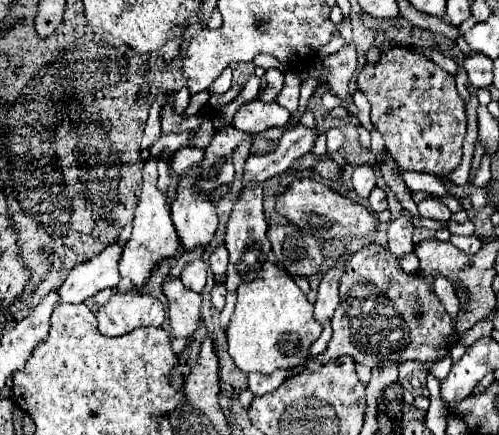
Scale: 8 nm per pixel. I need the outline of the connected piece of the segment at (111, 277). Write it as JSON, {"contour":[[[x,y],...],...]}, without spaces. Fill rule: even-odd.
{"contour":[[[112,242],[90,260],[78,262],[70,270],[66,282],[58,288],[60,302],[78,304],[96,296],[104,288],[116,288],[120,282],[120,258],[122,246],[120,242]]]}

